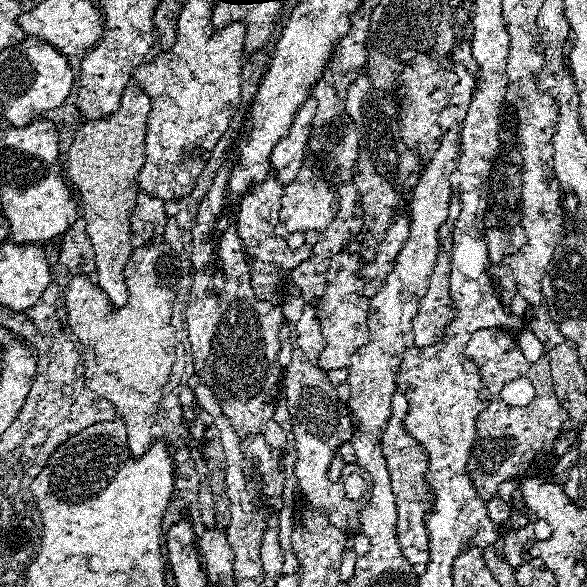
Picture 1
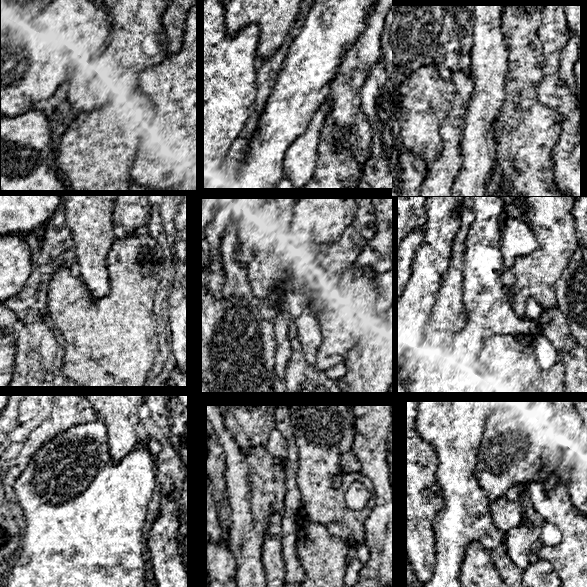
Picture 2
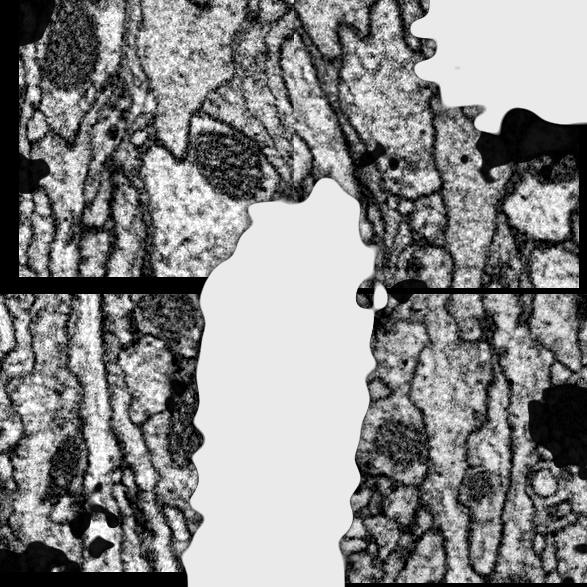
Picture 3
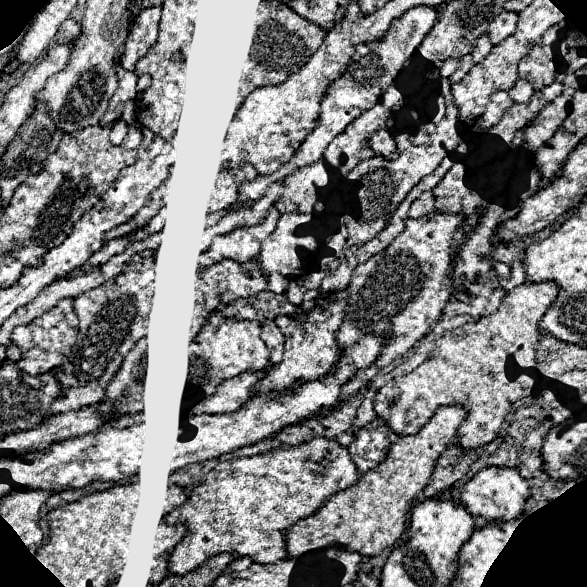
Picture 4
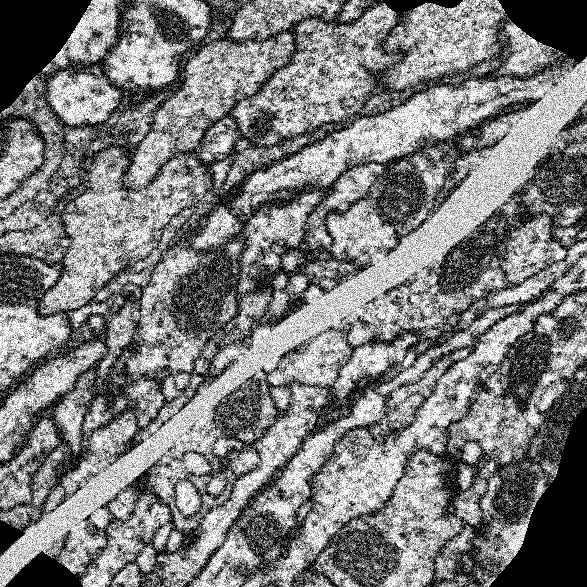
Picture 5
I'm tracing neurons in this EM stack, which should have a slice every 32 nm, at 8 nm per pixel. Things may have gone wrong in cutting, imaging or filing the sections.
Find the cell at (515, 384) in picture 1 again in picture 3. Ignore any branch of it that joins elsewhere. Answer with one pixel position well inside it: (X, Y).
(377, 390)

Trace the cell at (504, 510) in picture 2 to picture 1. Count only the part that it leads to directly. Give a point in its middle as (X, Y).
(498, 511)

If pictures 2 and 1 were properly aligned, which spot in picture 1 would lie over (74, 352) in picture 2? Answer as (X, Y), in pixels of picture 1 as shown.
(92, 364)

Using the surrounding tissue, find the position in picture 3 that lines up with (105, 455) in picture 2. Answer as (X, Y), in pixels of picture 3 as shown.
(189, 147)

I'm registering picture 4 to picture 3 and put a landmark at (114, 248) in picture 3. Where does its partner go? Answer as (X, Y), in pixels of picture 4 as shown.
(561, 175)

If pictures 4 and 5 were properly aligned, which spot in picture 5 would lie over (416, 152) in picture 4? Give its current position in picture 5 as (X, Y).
(199, 449)

